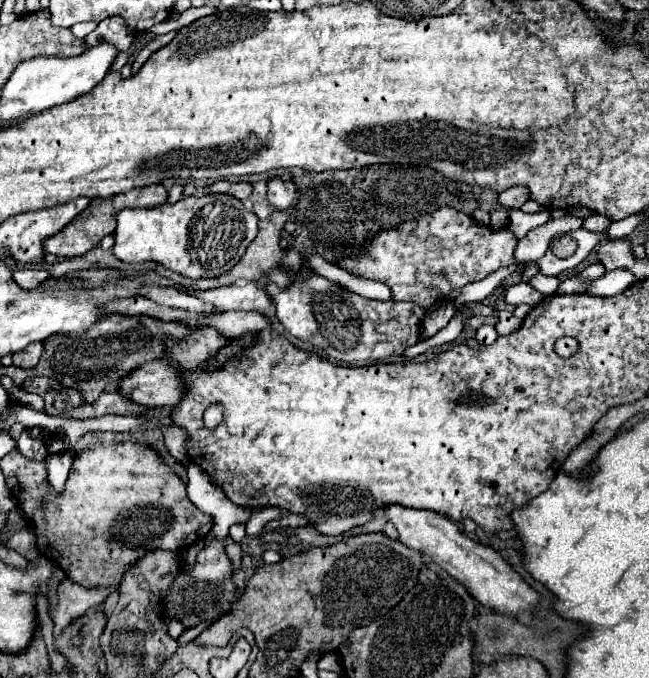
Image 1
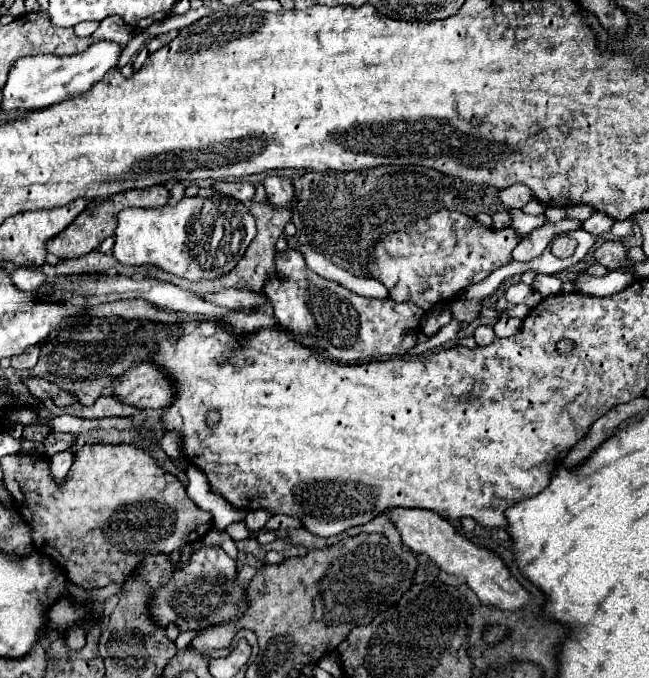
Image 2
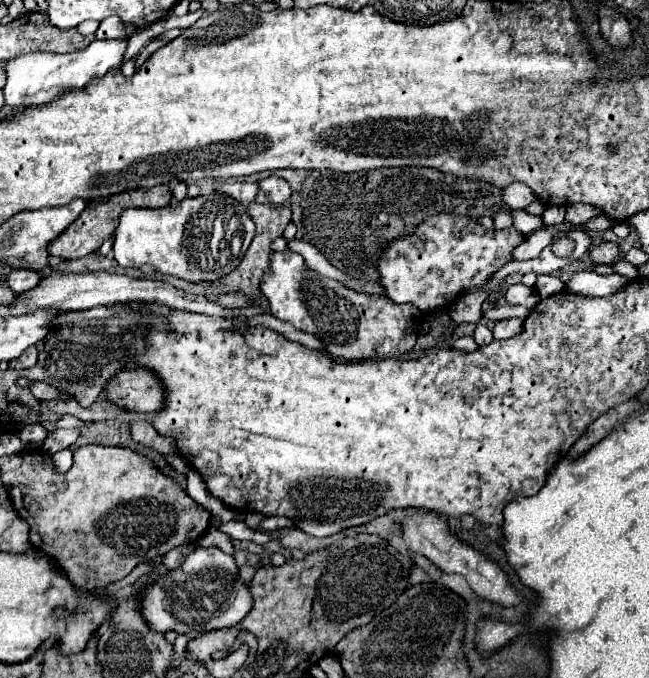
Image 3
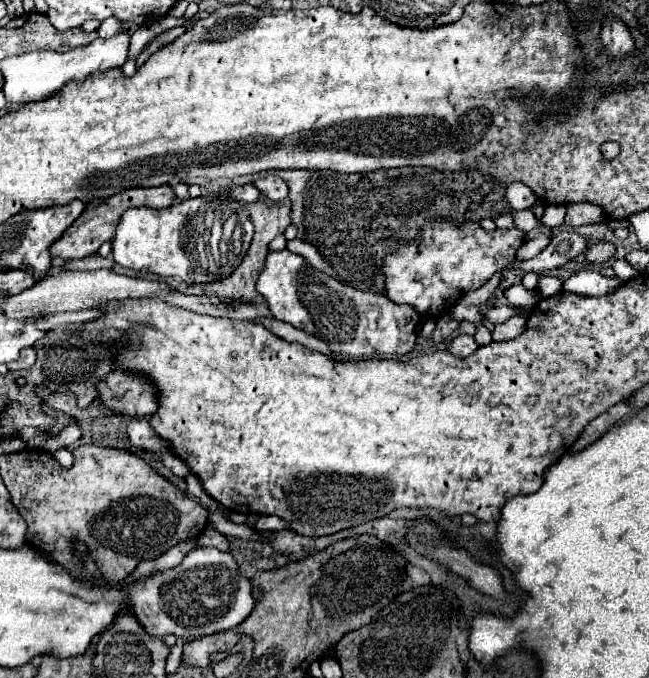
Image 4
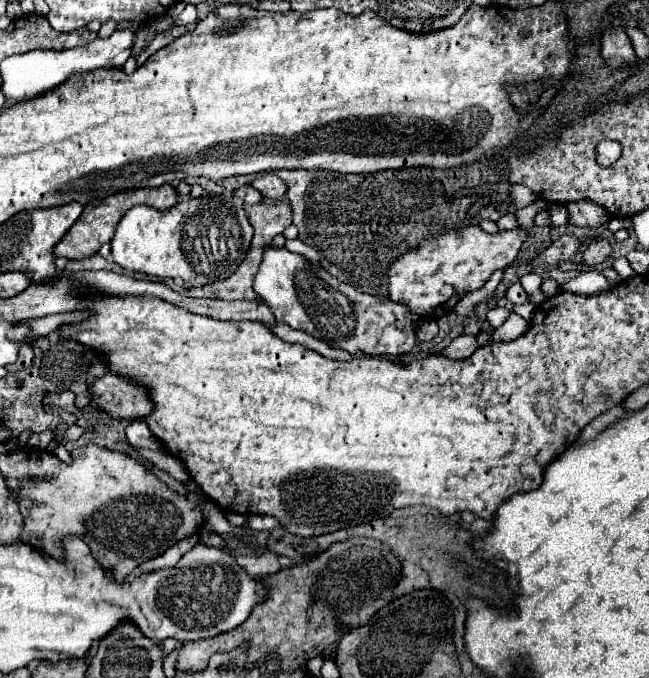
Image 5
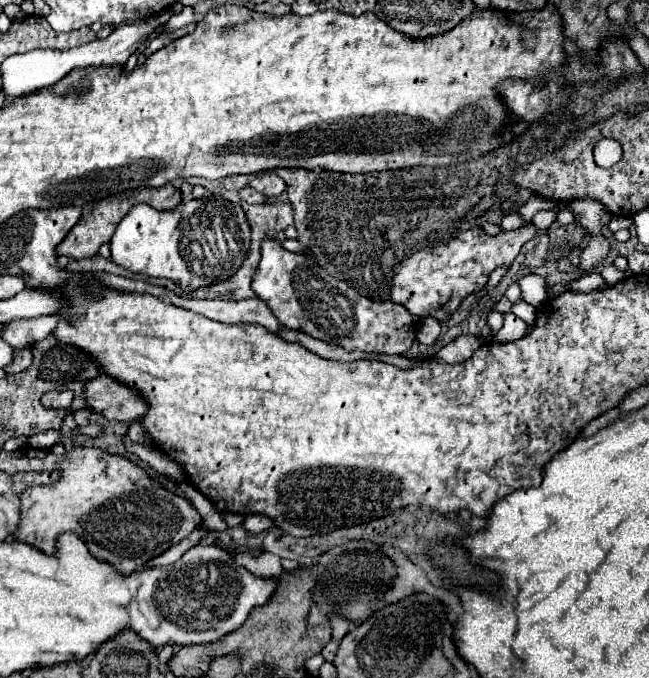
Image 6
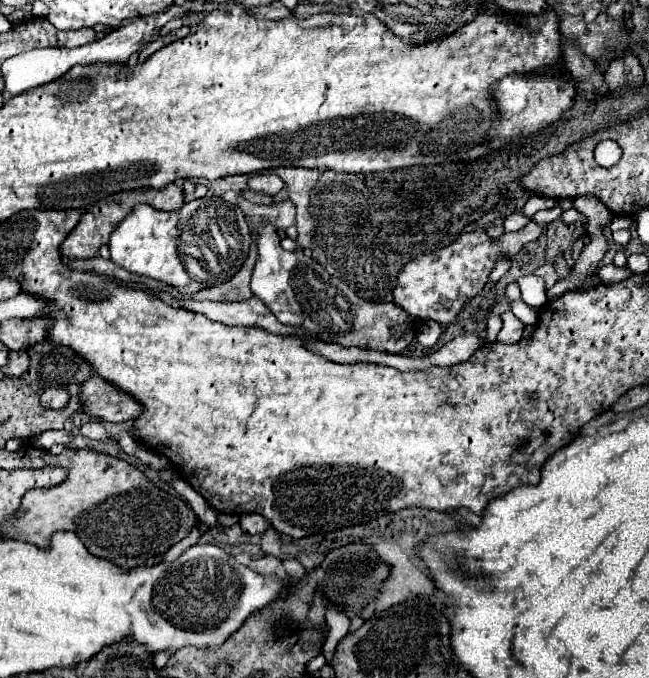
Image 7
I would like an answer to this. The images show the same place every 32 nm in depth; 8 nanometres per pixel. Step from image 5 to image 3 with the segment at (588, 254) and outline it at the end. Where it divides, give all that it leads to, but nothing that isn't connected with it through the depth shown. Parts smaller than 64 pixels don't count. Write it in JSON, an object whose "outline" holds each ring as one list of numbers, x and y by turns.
{"outline":[[602,242,600,246,594,246,594,248,590,250,590,258,592,258,596,264,608,264,608,266,612,266,612,264,618,262,620,256,622,256,620,246,614,244,614,242]]}

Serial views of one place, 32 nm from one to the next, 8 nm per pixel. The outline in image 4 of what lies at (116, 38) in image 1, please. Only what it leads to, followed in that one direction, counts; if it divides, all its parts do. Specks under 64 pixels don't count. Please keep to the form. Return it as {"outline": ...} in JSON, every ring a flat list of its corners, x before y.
{"outline":[[106,18,102,24,100,24,100,28,98,28,98,36,100,38,112,38,112,36,116,36,118,32,122,32,122,22,118,20,118,18]]}

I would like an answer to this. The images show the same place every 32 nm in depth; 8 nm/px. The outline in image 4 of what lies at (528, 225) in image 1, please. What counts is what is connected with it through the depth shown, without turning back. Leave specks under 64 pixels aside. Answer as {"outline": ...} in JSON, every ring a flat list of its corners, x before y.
{"outline":[[516,210,516,212,512,212,512,218,514,218,516,228,522,230,522,232,530,232,530,230,534,230,536,226,540,226,538,218,536,218,530,210]]}

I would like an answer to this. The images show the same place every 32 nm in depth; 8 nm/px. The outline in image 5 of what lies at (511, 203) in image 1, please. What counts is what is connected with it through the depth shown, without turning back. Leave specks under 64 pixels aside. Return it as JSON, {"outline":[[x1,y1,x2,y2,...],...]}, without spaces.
{"outline":[[512,184,512,186,510,186,510,198,512,198,512,204,514,204,516,208,524,208,524,206,528,206,528,204,532,204,532,202,536,200,534,192,528,190,528,188,522,186,522,184]]}

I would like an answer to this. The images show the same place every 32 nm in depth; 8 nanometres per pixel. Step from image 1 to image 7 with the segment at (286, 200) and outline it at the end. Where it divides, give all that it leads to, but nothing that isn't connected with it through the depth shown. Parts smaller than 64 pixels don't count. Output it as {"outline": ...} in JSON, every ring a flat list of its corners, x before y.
{"outline":[[256,174,248,180,248,186,256,192,276,196,284,188,284,182,276,174]]}

